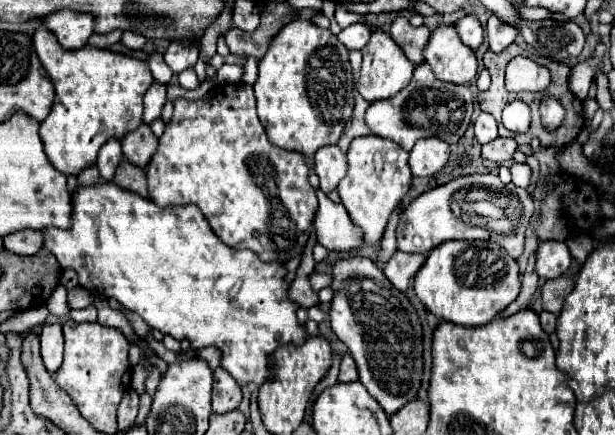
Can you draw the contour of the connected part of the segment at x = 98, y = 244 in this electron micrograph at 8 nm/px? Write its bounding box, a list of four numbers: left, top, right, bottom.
[43,183,307,385]

